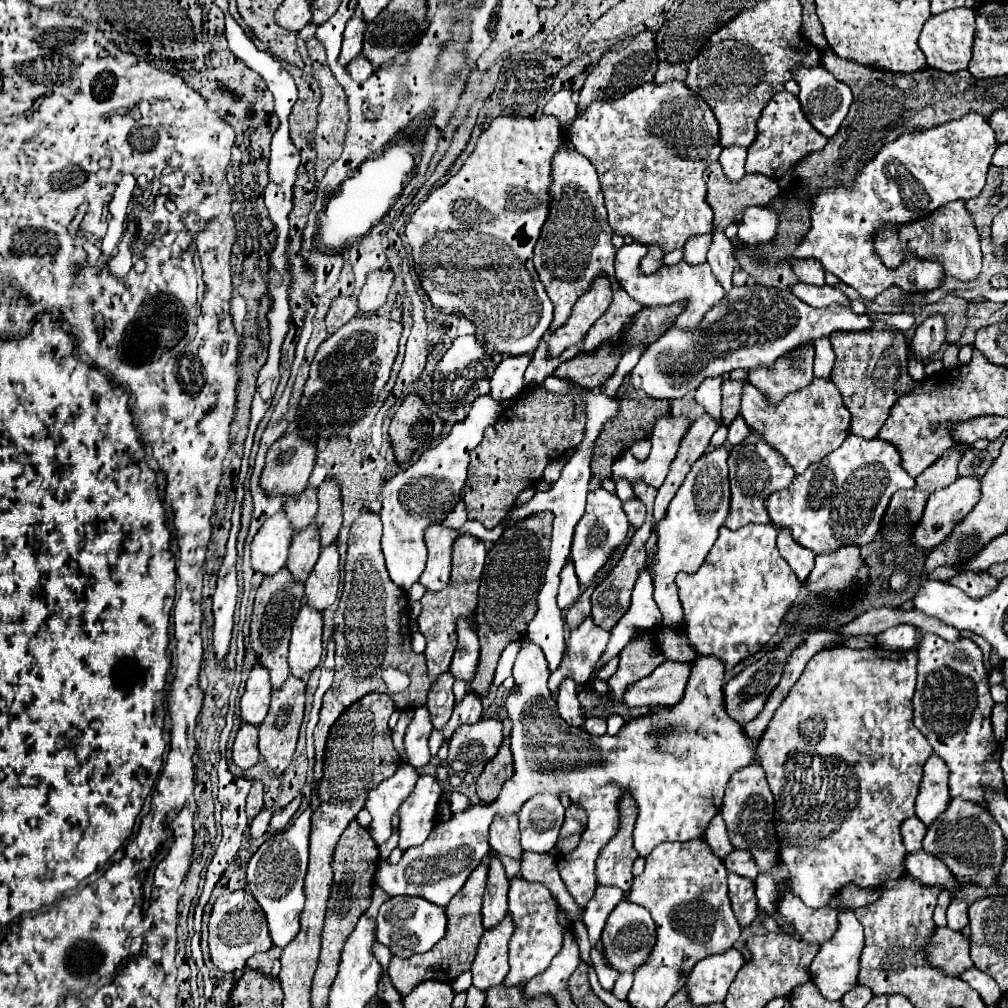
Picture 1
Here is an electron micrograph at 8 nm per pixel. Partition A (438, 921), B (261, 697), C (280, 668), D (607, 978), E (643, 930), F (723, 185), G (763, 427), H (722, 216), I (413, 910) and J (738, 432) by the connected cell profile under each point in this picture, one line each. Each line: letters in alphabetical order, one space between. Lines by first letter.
A I
B
C
D
E
F H
G
J

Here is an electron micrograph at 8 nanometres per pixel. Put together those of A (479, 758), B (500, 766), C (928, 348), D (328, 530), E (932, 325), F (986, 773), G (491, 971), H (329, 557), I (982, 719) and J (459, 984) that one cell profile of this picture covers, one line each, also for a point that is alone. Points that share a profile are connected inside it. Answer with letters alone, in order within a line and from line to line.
A
B
C E
D
F I
G
H
J

